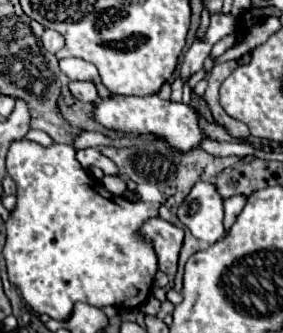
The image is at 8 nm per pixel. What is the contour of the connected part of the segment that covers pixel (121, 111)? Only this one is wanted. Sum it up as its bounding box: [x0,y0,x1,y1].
[94,95,204,151]

